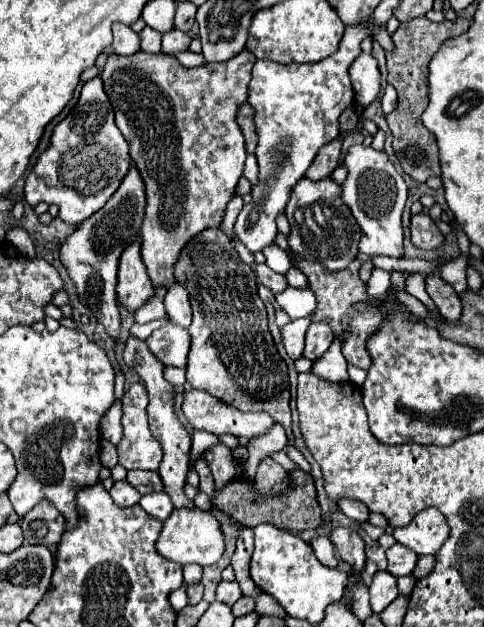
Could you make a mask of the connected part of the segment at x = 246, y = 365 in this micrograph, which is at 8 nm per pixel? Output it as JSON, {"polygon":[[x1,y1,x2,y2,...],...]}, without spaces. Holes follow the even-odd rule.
{"polygon":[[205,229,183,247,175,263,175,283,187,287,193,309,187,381,193,389,207,391,241,411,269,413,289,431,291,409,287,365,279,357,269,333,265,303,257,295,255,271,235,255,229,243,231,239,219,229],[195,335,205,337,199,341,199,355,195,351]]}

